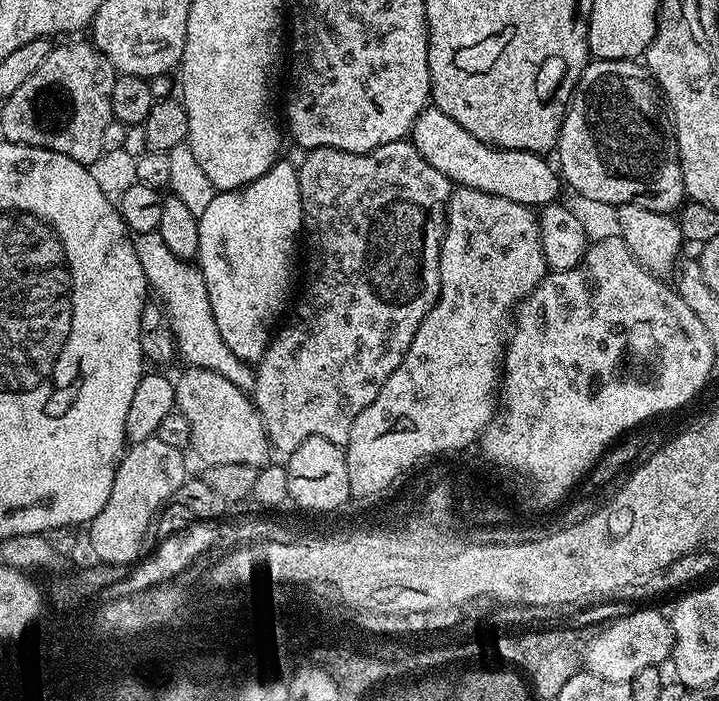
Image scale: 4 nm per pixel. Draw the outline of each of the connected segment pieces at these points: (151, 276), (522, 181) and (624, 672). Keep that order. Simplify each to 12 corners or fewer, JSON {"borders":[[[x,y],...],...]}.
{"borders":[[[157,231],[134,243],[175,349],[251,393],[253,365],[226,346],[195,263]],[[423,108],[410,143],[453,185],[533,210],[557,203],[541,153],[493,148]],[[652,608],[609,623],[586,668],[629,680],[672,655],[669,617]]]}

